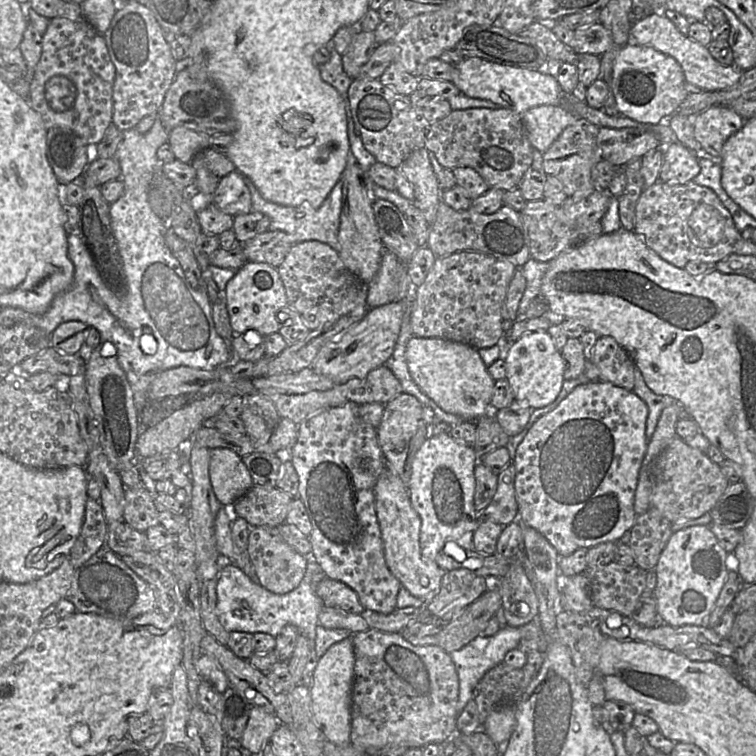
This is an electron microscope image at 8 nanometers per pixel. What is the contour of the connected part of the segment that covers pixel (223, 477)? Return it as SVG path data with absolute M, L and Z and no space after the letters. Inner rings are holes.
M226 448L210 450L209 477L215 496L223 507L230 508L253 486L242 458Z

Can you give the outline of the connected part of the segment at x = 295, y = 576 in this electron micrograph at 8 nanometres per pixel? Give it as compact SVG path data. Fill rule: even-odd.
M276 527L250 528L246 553L254 569L256 581L272 593L286 594L294 590L305 574L308 557L288 545Z

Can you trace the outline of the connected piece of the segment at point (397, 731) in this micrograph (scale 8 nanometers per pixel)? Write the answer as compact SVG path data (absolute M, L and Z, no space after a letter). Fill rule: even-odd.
M369 628L352 634L355 664L351 700L351 744L358 750L399 744L423 748L428 744L445 744L457 730L459 679L450 653L437 644L414 645L399 632Z

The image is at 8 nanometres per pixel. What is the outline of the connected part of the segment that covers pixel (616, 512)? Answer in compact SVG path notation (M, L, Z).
M595 380L575 387L554 409L540 416L518 445L514 459L515 496L518 504L518 521L542 534L556 549L558 554L568 556L579 548L590 548L603 542L618 542L635 523L634 495L639 479L639 471L647 450L646 421L648 408L646 403L633 391L626 390L610 382Z

